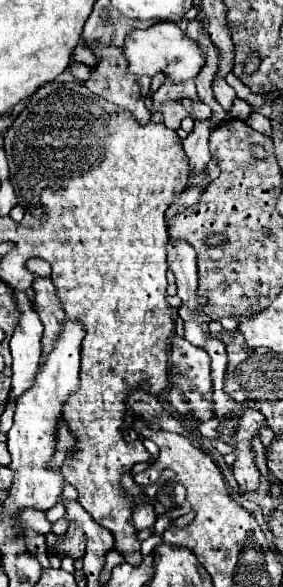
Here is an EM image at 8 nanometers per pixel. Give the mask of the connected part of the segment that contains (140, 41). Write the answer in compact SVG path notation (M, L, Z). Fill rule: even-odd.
M157 23L149 29L133 29L127 33L125 45L121 49L125 53L129 73L135 73L135 75L153 77L157 71L163 71L173 81L185 81L195 77L205 65L203 51L197 47L195 41L187 39L175 23Z

